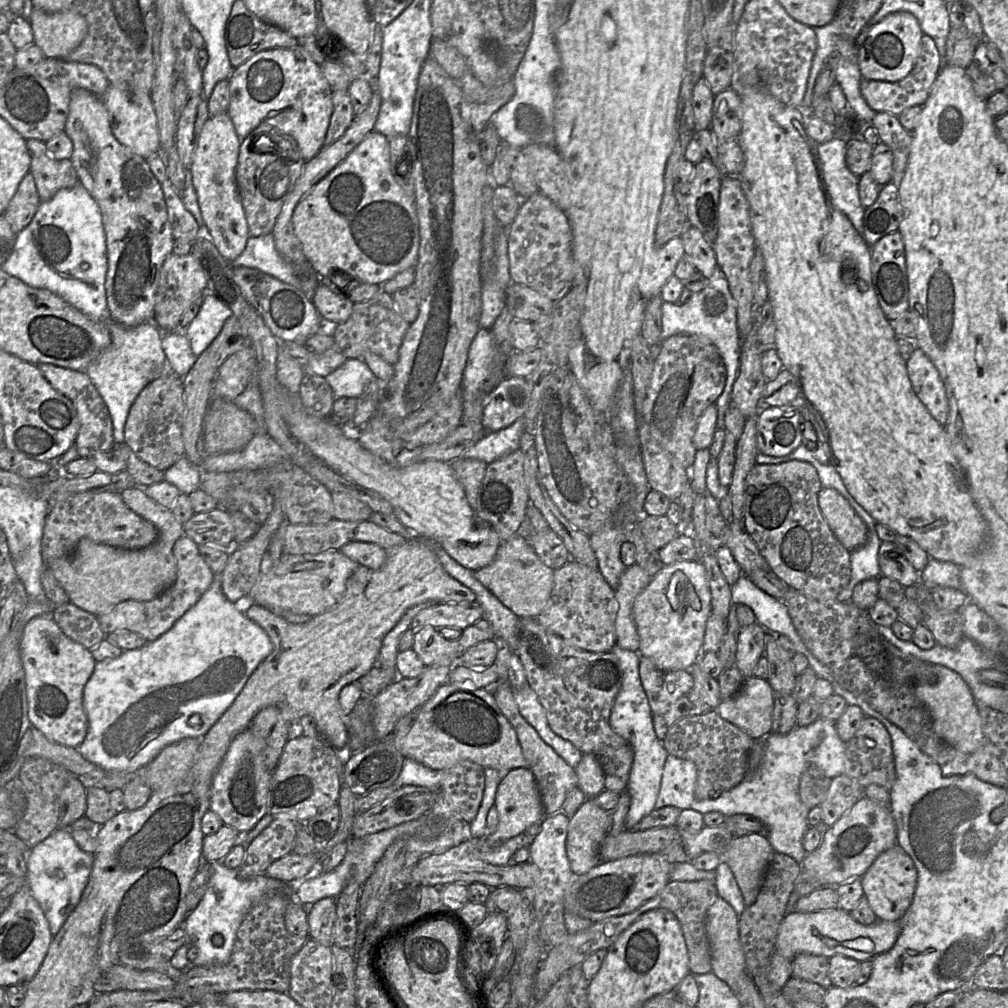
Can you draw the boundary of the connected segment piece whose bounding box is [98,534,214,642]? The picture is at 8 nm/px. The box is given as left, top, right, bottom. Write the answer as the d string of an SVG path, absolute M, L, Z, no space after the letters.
M183 534L173 547L177 575L175 582L169 588L149 601L121 602L99 616L100 627L106 636L117 631L131 631L141 635L147 642L151 642L170 630L175 622L197 603L214 580L214 573L201 557L198 546Z

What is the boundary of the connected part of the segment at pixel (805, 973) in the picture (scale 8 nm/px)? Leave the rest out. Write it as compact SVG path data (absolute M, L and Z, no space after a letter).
M801 953L792 959L792 977L804 979L828 989L832 986L828 977L828 967L828 958Z

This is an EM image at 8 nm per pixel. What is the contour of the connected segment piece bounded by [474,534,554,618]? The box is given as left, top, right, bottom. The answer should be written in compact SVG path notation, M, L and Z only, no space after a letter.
M515 534L501 543L494 560L486 567L474 571L474 576L518 617L537 618L549 601L553 572L540 560L530 542Z

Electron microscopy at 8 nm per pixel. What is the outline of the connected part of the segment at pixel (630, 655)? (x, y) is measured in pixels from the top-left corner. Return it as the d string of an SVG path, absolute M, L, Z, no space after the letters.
M617 644L610 651L620 664L623 679L611 709L609 722L612 730L630 744L634 754L626 787L631 798L626 816L626 830L631 830L656 809L664 764L669 754L654 731L649 702L639 675L639 653L623 649Z

